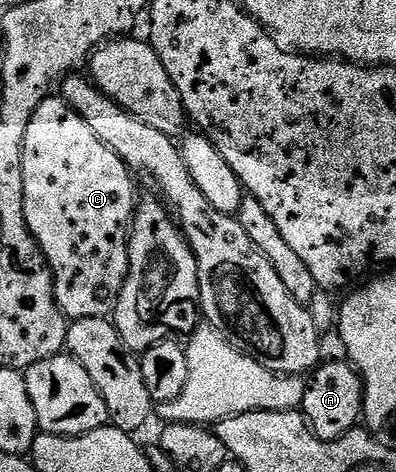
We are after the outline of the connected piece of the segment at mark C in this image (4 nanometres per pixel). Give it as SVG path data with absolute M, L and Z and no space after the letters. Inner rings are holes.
M48 97L32 113L28 133L24 133L22 172L24 217L30 236L38 243L50 266L54 296L62 314L70 321L88 317L107 318L118 303L118 294L122 292L130 268L128 245L130 222L134 220L136 210L135 176L124 160L112 153L112 149L108 149L96 133L92 133L88 121L84 121L84 117L73 111L61 97Z

